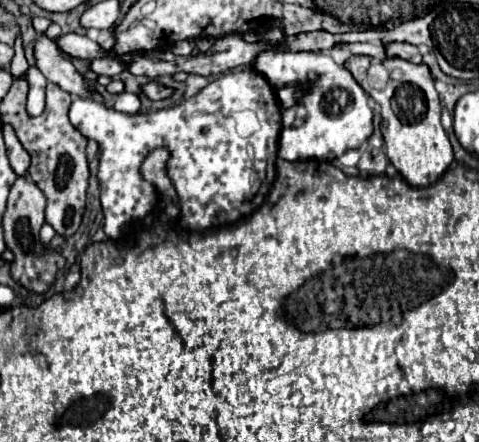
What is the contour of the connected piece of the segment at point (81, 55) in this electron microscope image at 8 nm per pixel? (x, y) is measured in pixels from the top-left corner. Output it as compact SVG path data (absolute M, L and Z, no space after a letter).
M67 33L55 39L59 51L77 57L77 59L97 59L97 57L105 57L107 51L103 51L95 41L87 39L85 35L77 35L77 33Z

